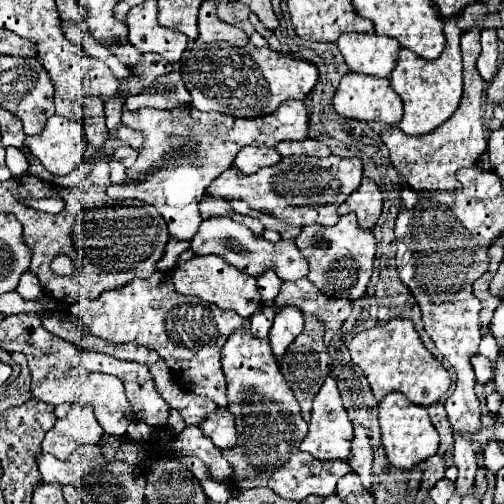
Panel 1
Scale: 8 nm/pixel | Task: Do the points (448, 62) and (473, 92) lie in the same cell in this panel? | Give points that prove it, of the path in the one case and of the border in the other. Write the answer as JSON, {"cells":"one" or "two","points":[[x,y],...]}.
{"cells":"two","points":[[434,130],[453,116],[462,98],[464,88],[460,49],[462,32]]}

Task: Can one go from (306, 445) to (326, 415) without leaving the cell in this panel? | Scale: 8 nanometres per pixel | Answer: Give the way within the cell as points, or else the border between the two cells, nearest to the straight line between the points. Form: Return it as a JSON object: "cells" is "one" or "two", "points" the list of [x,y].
{"cells":"one","points":[[322,434]]}

